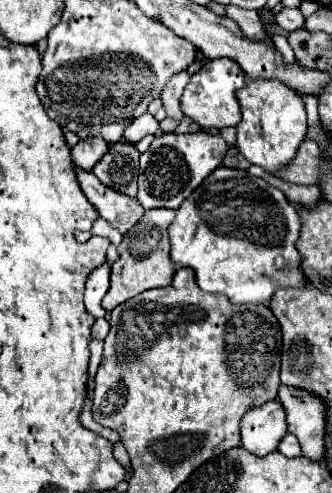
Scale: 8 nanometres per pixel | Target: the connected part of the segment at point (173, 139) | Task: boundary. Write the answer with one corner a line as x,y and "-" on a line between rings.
165,133
155,137
145,153
141,153
141,173
139,173
139,193
137,201
145,209
177,209
185,197
195,191
201,181
221,165
225,157
227,143
221,135
209,133

